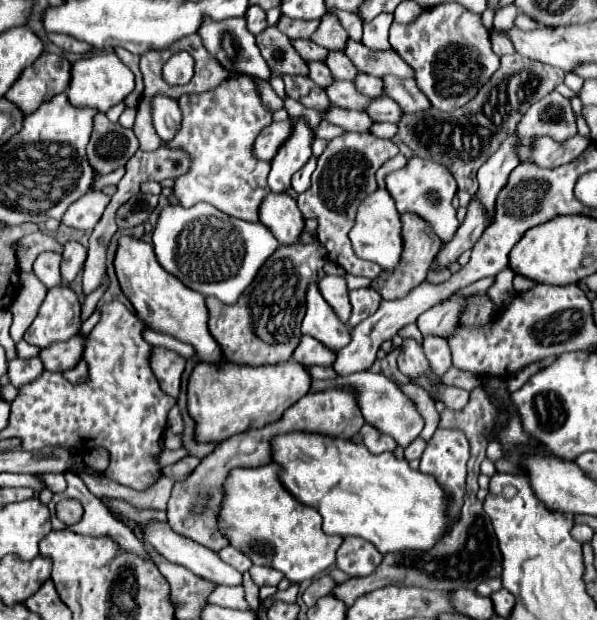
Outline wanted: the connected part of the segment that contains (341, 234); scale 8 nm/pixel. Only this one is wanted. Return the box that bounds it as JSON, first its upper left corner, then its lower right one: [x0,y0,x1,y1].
[297,134,399,278]

